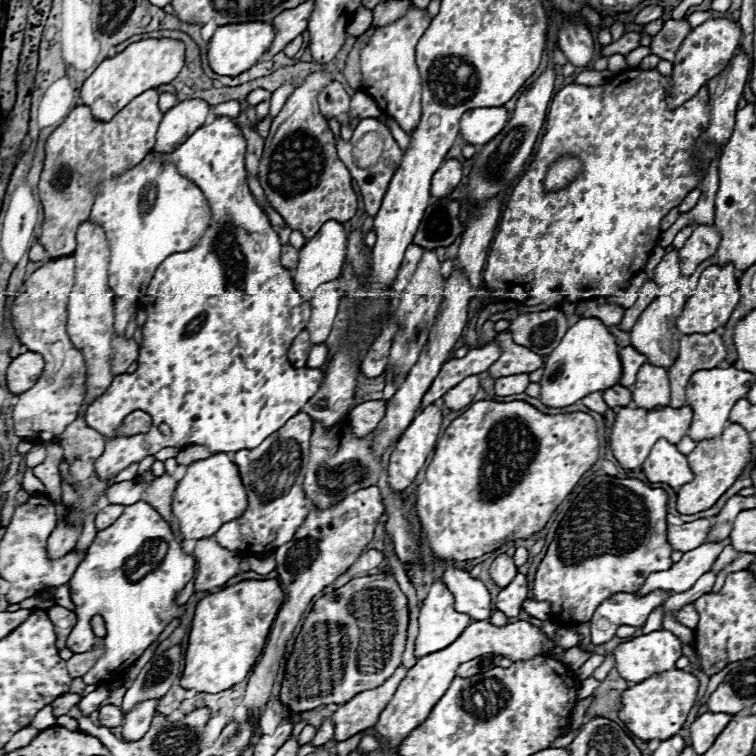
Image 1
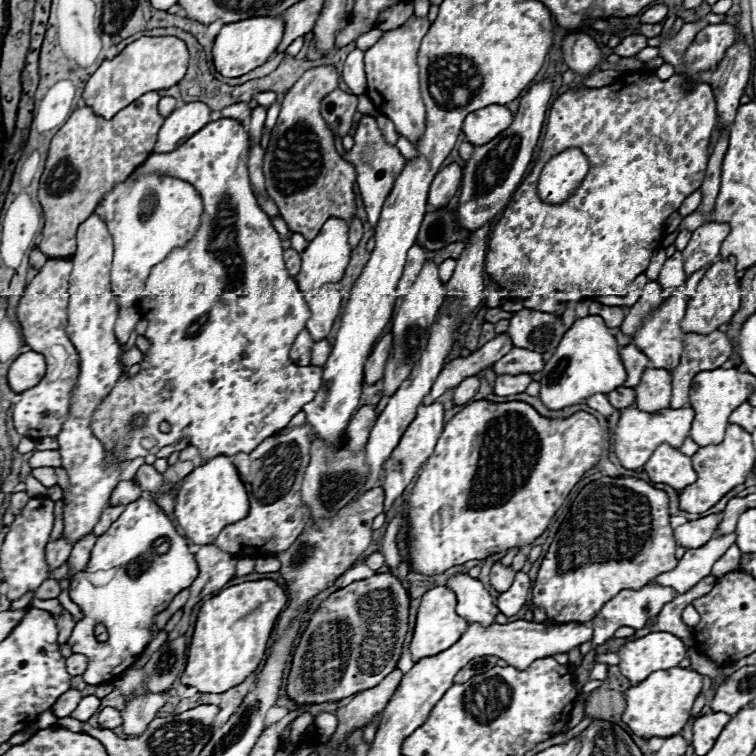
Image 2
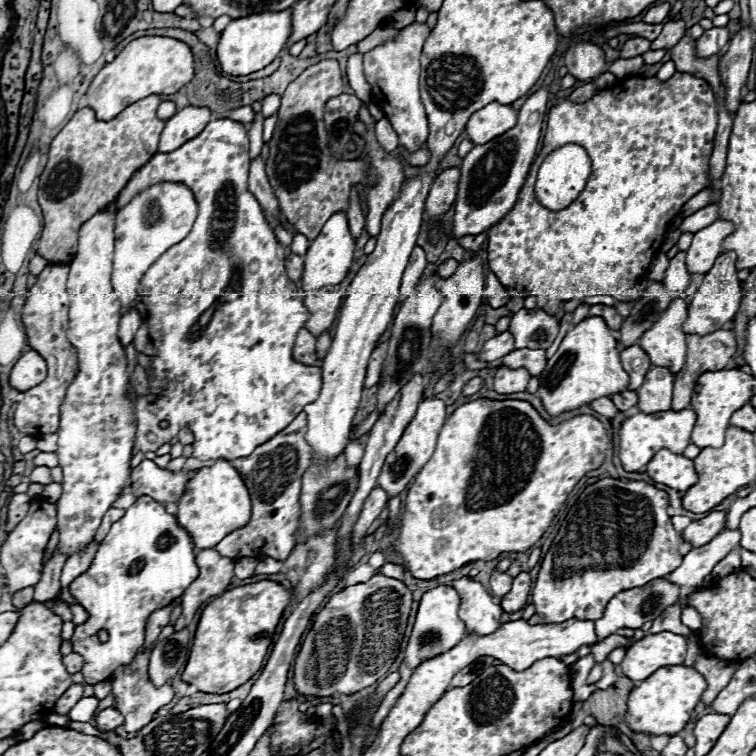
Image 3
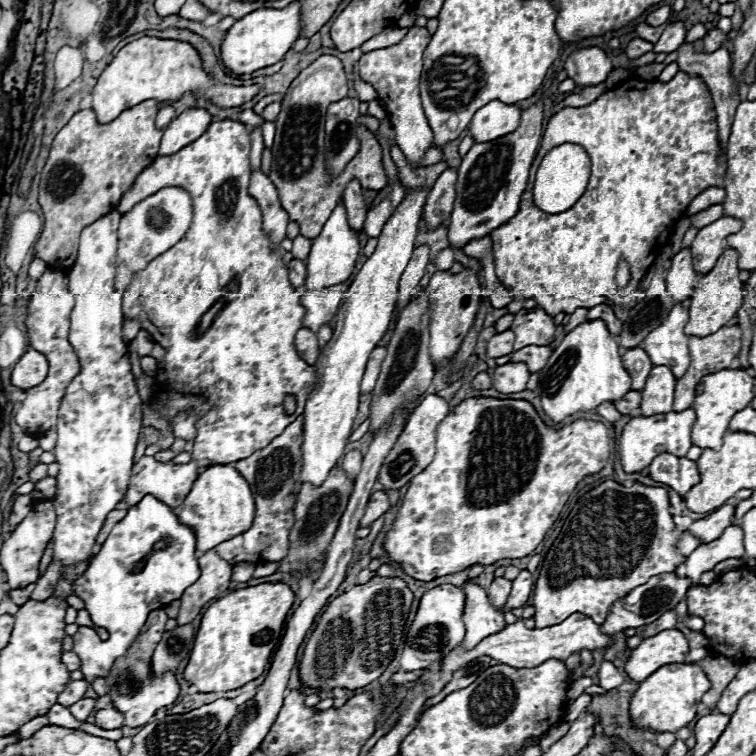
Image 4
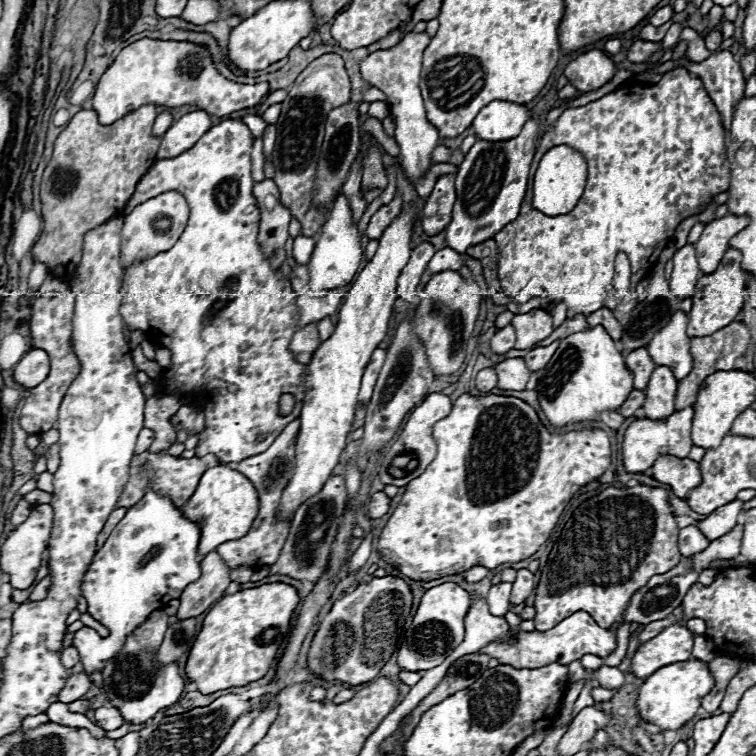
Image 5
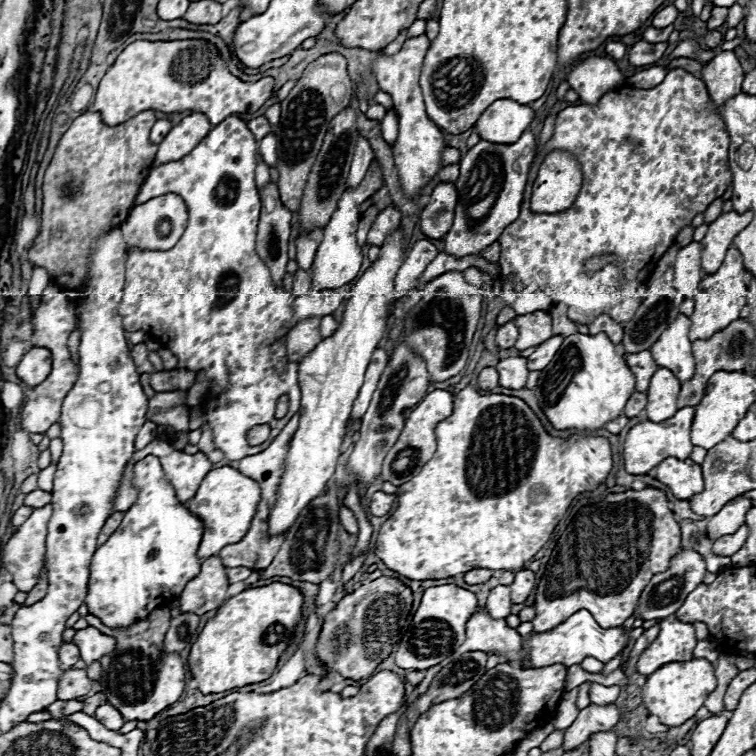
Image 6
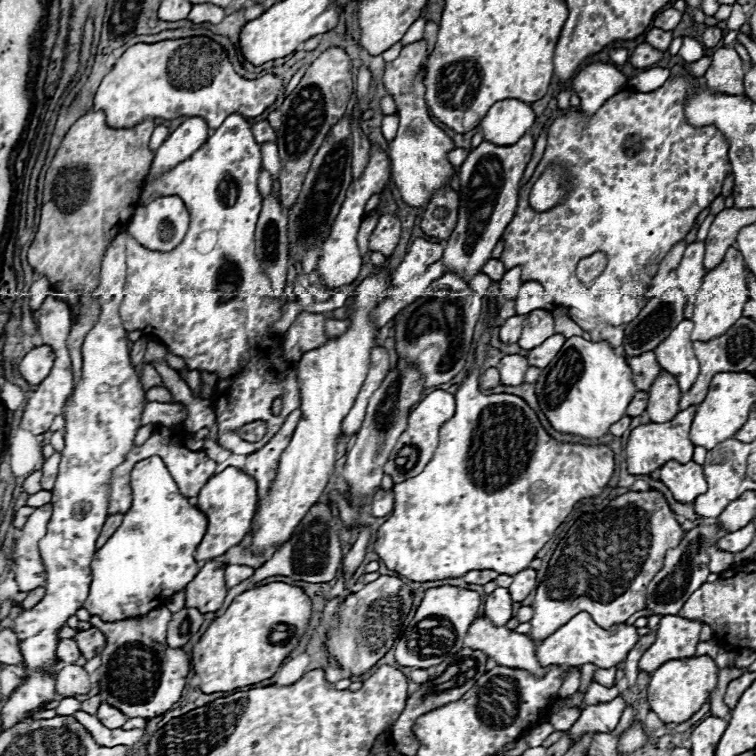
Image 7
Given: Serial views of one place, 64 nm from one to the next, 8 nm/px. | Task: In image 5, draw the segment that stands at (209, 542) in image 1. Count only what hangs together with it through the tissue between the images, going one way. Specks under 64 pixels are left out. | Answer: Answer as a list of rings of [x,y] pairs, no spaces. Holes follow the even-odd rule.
[[[216,552],[206,554],[200,566],[202,576],[188,584],[180,596],[180,608],[176,614],[178,618],[192,618],[210,610],[210,606],[224,596],[224,590],[230,584],[230,568]]]

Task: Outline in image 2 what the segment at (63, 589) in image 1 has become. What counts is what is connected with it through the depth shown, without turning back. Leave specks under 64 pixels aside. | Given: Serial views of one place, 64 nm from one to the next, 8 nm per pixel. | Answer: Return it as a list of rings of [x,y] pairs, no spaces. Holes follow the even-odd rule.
[[[62,590],[62,594],[58,596],[58,600],[60,600],[60,604],[62,604],[62,606],[64,606],[72,616],[74,616],[76,622],[82,618],[82,610],[80,610],[80,608],[78,608],[70,598],[68,598],[68,592],[66,592],[66,590]]]

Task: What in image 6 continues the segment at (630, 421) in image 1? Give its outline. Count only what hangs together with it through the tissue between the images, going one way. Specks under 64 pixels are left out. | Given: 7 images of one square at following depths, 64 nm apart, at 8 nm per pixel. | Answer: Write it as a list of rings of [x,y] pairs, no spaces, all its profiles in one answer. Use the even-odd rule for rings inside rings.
[[[680,408],[670,420],[664,422],[640,422],[636,424],[624,442],[624,464],[628,474],[646,474],[652,468],[656,468],[664,458],[678,458],[688,460],[692,454],[692,442],[690,442],[690,426],[694,418],[694,408]]]

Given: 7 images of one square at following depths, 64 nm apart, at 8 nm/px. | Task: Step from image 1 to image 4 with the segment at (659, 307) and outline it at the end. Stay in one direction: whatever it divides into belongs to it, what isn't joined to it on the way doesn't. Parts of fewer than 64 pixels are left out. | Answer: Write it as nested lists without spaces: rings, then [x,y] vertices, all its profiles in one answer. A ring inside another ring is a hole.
[[[678,304],[666,322],[652,330],[642,344],[652,364],[672,368],[676,378],[688,370],[688,336],[684,334],[684,322],[688,322],[688,310]]]

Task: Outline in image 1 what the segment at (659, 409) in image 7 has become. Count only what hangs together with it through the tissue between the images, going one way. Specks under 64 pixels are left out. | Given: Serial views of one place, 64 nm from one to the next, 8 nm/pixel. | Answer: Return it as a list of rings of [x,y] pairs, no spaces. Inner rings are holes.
[[[644,364],[638,372],[636,384],[632,386],[632,396],[638,408],[654,410],[658,406],[668,406],[670,402],[670,382],[664,368]]]

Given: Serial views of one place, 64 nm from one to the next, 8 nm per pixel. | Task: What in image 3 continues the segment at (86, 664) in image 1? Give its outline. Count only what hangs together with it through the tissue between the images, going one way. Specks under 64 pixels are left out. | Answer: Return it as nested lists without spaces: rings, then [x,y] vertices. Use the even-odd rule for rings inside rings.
[[[68,654],[68,656],[64,656],[64,664],[66,664],[66,668],[68,668],[68,672],[70,674],[76,674],[76,672],[80,672],[82,670],[82,664],[84,664],[84,660],[82,660],[82,656],[80,654]]]

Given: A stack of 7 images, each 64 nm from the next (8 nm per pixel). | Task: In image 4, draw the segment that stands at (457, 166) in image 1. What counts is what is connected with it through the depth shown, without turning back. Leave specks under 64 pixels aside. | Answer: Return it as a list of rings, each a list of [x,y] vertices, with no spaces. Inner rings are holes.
[[[448,168],[438,176],[434,188],[430,190],[422,212],[422,218],[428,230],[436,230],[442,222],[450,218],[452,204],[456,200],[454,184],[456,184],[456,168]]]

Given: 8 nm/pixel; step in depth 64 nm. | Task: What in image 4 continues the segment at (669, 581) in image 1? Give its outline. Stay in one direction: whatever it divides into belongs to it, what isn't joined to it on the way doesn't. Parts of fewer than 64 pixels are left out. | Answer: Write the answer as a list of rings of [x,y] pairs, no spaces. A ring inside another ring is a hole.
[[[730,526],[724,530],[724,534],[708,544],[698,546],[684,564],[676,568],[678,576],[692,578],[692,584],[698,584],[700,574],[712,570],[718,562],[728,558],[740,558],[744,554],[742,546],[742,530],[740,526]]]

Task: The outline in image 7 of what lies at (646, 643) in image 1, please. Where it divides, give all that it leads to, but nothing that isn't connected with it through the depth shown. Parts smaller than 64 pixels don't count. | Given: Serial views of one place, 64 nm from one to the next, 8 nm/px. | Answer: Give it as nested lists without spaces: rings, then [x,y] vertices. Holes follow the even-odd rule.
[[[662,616],[654,644],[640,658],[640,670],[652,674],[668,660],[692,658],[696,654],[696,644],[700,642],[700,626],[700,620]]]

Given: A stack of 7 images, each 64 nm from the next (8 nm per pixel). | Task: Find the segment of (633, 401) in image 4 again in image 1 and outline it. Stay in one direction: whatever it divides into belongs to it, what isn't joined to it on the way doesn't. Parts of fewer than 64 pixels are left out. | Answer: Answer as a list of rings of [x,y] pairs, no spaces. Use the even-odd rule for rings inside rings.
[[[618,384],[618,386],[604,390],[604,400],[610,408],[624,408],[632,402],[632,392],[630,392],[630,388],[624,388]]]

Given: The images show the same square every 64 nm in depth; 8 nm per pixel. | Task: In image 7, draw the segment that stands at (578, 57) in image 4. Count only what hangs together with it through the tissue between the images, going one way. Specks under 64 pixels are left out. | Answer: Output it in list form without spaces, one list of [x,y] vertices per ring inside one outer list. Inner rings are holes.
[[[596,62],[580,70],[572,78],[574,92],[580,96],[582,104],[580,110],[584,110],[588,116],[592,116],[608,98],[618,94],[626,80],[626,76],[612,64]]]

